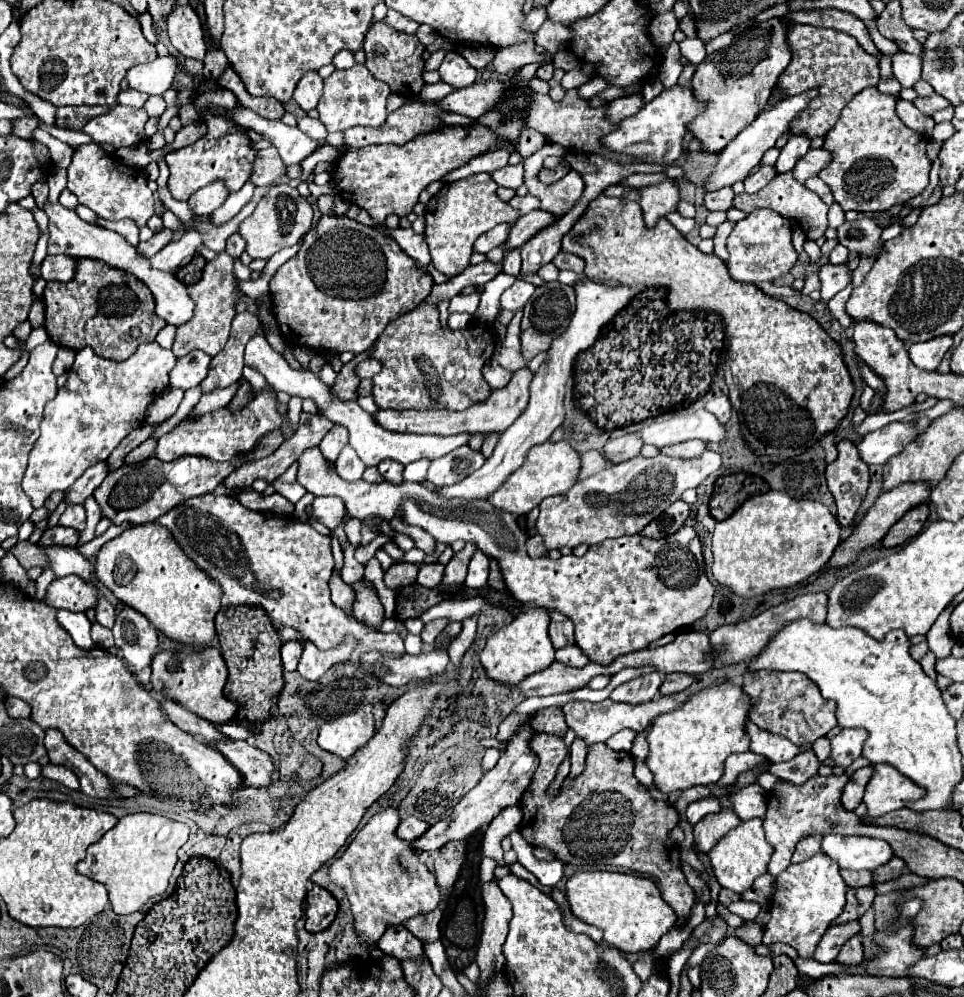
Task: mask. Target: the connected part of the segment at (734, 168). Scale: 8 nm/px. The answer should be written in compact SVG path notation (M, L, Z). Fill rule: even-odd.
M810 88L798 96L790 96L786 100L782 100L780 104L772 106L770 110L764 110L762 114L758 114L758 118L746 126L720 154L720 160L716 164L716 170L712 172L712 176L706 180L706 190L718 190L718 188L724 188L724 186L732 186L734 182L738 180L744 180L748 176L748 172L762 160L764 152L774 148L776 140L790 130L790 122L810 104L810 100L818 94L818 88Z

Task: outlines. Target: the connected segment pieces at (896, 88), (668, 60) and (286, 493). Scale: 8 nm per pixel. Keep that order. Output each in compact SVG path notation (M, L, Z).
M880 79L877 88L882 93L899 97L902 87L897 79L892 79Z
M670 44L668 50L666 50L666 54L664 54L664 62L662 62L662 66L660 66L658 80L660 80L666 88L670 88L670 86L674 86L674 84L678 82L680 72L682 72L682 64L678 62L678 50L674 48L674 44Z
M272 482L274 484L274 488L276 488L276 492L282 492L282 496L284 498L288 498L290 502L298 502L304 494L307 493L306 489L303 486L298 486L298 482L294 482L294 484L282 484L282 482Z

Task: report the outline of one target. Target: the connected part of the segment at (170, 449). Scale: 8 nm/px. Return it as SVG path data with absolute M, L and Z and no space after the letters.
M262 392L262 394L256 394L254 400L240 412L230 412L228 408L222 408L202 418L186 418L172 432L164 434L158 440L156 456L162 458L164 462L170 462L186 454L206 456L214 462L226 462L226 460L232 460L234 454L248 452L260 436L280 428L280 424L282 424L282 416L276 412L276 396Z

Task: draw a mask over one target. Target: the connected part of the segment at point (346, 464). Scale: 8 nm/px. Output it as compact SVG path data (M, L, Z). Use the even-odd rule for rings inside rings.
M346 444L342 448L342 454L336 460L336 470L338 470L340 478L344 478L348 482L356 482L356 480L362 480L362 474L366 470L366 466L358 458L358 454Z

